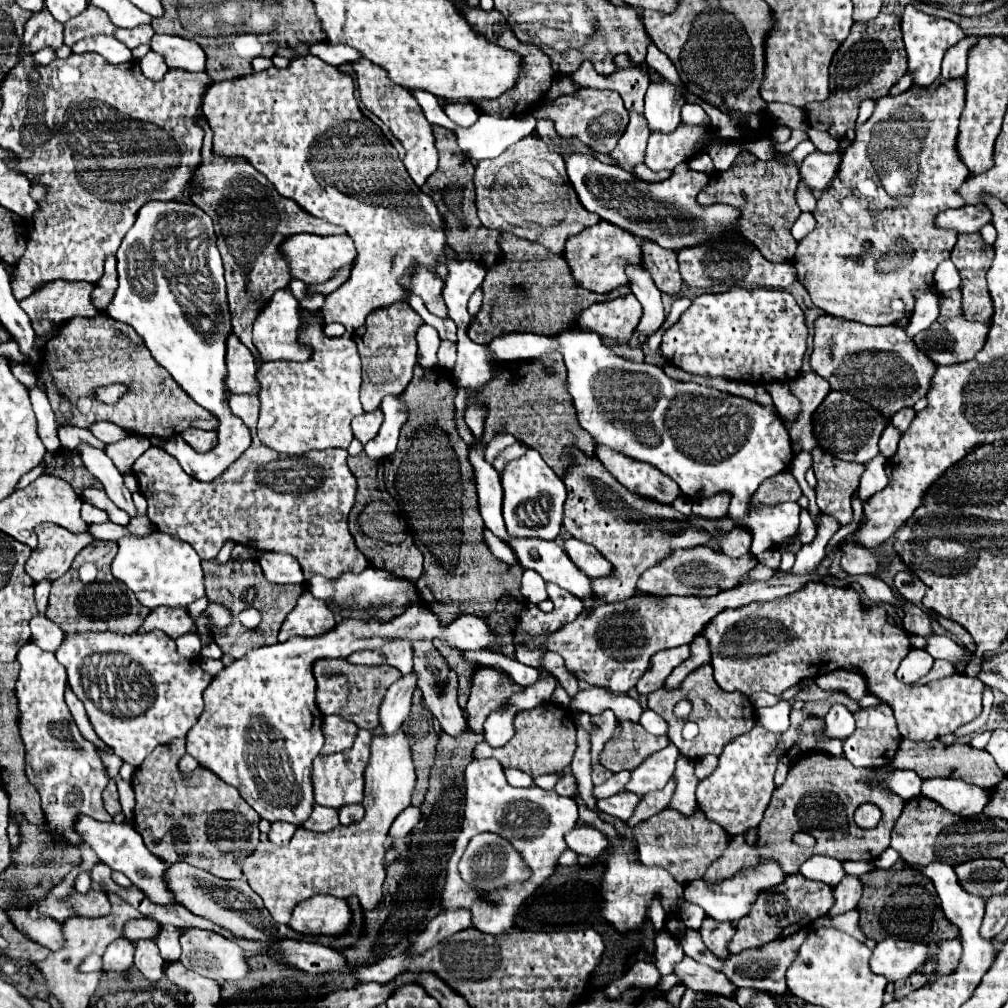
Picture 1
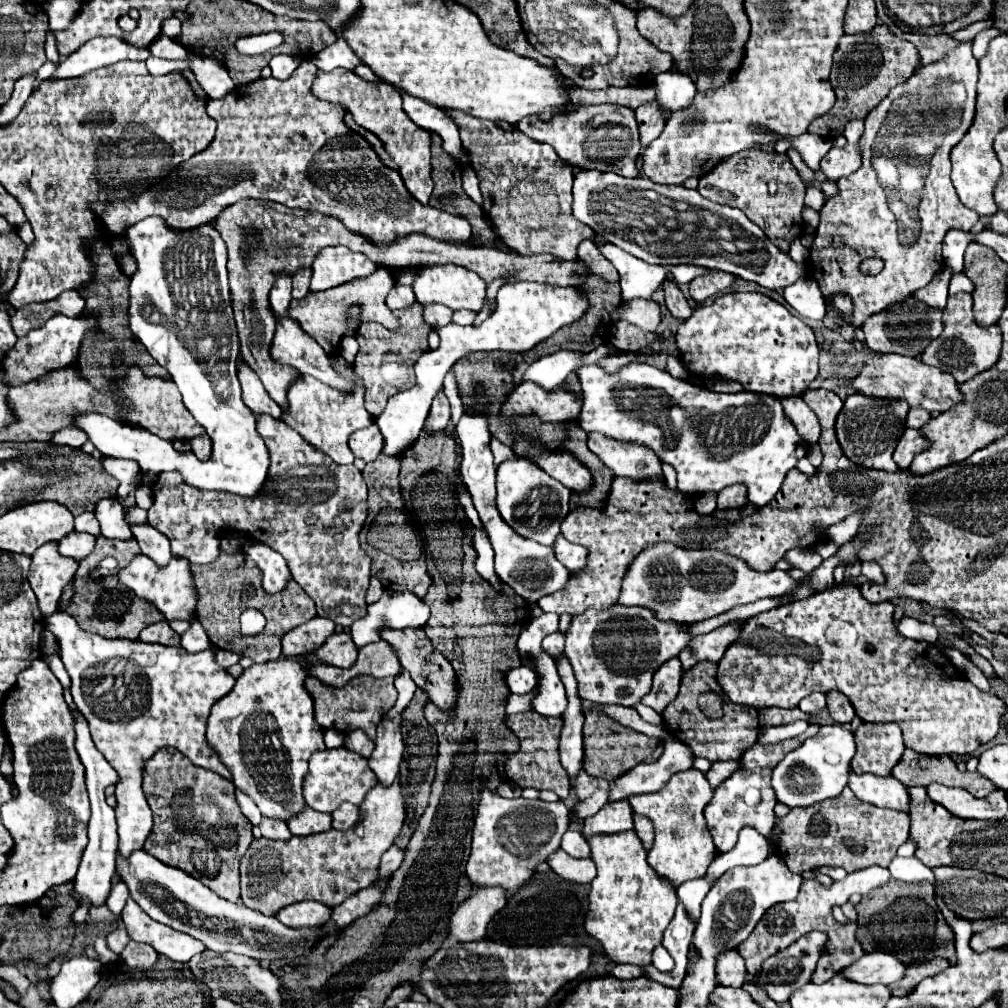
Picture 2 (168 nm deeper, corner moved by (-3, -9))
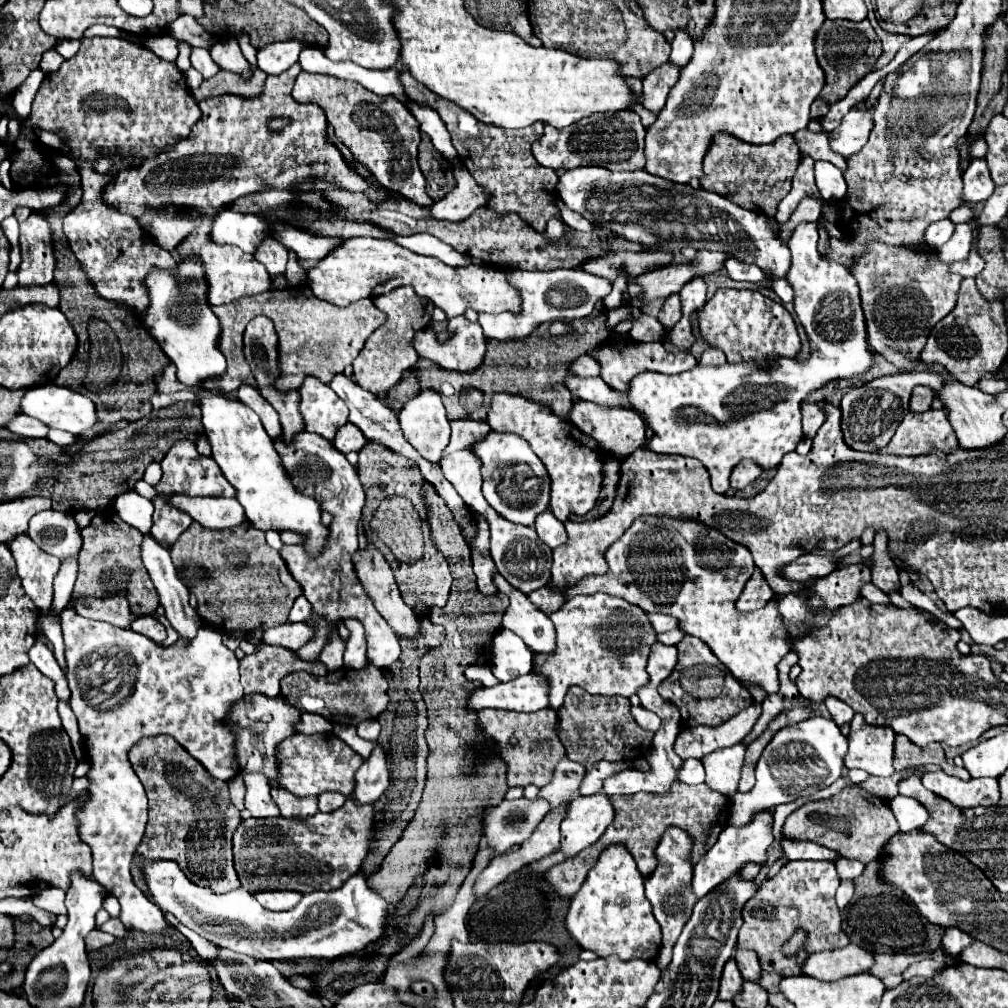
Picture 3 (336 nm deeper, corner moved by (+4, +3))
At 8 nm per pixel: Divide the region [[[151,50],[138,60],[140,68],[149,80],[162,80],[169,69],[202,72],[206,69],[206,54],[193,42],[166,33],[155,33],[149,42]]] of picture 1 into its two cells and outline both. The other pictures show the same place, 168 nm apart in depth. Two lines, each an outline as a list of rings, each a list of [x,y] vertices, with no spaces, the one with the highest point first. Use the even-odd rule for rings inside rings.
[[[155,33],[149,46],[157,55],[161,55],[170,69],[188,70],[188,72],[202,72],[206,69],[206,54],[203,48],[193,42],[166,33]]]
[[[149,50],[138,62],[140,62],[140,68],[145,77],[155,82],[162,80],[162,78],[165,77],[165,73],[170,69],[167,67],[167,64],[165,64],[165,61],[163,61],[162,56],[157,55],[153,50]]]

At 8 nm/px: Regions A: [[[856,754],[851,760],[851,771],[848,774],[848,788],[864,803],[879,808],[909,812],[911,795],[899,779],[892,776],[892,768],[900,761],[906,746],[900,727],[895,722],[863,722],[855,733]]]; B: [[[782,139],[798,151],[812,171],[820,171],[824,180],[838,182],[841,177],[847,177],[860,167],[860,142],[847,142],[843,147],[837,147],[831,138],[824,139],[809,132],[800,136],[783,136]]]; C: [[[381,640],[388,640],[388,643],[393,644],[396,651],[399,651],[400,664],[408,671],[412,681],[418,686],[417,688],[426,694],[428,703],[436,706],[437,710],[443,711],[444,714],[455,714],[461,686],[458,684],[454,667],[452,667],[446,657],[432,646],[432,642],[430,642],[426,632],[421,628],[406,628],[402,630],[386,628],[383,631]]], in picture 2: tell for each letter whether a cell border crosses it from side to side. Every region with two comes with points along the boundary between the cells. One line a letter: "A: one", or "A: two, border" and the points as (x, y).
A: two, border (851, 771), (857, 774), (872, 773), (882, 776), (891, 774)
B: two, border (833, 145), (819, 161), (819, 170)
C: one

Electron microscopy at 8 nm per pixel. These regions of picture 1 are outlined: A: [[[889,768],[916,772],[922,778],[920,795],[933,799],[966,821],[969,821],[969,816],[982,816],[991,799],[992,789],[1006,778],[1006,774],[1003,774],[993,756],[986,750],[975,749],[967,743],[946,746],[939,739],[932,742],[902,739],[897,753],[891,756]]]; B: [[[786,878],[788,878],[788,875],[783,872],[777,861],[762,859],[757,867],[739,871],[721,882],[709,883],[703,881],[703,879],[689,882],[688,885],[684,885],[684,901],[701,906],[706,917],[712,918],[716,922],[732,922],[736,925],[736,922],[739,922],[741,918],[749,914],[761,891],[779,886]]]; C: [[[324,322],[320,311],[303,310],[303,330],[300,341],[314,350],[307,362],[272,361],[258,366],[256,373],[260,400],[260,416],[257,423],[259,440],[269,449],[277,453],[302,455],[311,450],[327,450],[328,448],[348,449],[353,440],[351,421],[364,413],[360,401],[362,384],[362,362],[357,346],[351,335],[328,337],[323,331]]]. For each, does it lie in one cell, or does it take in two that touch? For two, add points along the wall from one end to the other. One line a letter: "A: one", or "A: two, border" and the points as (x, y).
A: two, border (922, 780), (930, 777), (954, 777), (991, 789)
B: one
C: one

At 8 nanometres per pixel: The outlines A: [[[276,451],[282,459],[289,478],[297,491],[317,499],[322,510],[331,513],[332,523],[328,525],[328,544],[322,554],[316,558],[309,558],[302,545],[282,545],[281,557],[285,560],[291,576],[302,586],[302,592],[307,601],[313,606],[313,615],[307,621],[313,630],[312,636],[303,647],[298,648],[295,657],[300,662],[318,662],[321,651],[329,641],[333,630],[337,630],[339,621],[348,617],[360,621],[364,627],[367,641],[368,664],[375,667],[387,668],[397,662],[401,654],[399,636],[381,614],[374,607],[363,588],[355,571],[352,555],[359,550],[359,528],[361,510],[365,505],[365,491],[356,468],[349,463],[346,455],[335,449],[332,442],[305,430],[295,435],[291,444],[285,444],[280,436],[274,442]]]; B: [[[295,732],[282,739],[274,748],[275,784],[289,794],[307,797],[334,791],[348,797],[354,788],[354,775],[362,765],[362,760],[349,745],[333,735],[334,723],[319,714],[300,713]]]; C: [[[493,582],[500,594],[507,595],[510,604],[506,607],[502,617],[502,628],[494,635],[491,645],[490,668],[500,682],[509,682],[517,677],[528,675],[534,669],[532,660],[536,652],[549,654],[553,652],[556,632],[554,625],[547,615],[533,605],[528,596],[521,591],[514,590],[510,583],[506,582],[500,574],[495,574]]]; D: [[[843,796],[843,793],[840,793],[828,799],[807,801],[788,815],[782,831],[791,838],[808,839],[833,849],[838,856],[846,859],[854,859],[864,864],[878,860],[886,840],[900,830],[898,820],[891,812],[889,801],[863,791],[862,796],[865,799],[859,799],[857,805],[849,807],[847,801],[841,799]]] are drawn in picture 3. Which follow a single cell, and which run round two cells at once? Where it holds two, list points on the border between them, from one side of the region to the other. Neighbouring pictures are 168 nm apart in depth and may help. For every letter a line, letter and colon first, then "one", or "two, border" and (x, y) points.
A: one
B: two, border (295, 731), (304, 734), (332, 733)
C: two, border (502, 628), (508, 628), (516, 633), (534, 653)
D: one

